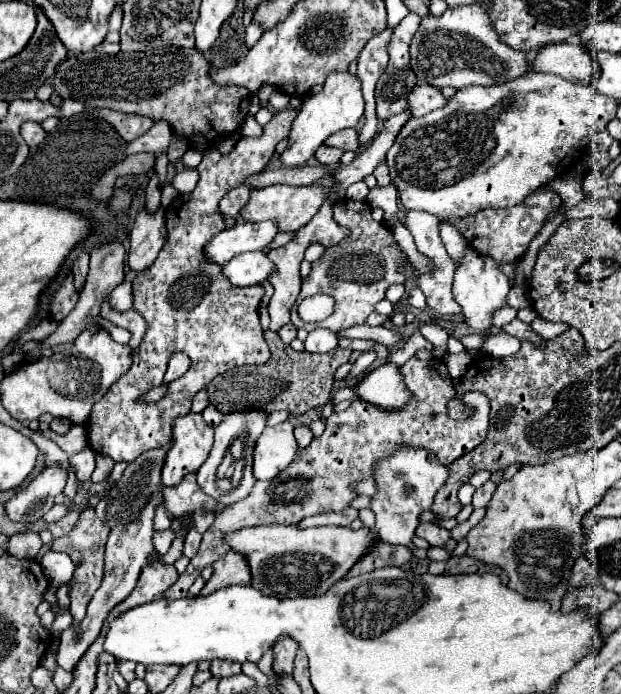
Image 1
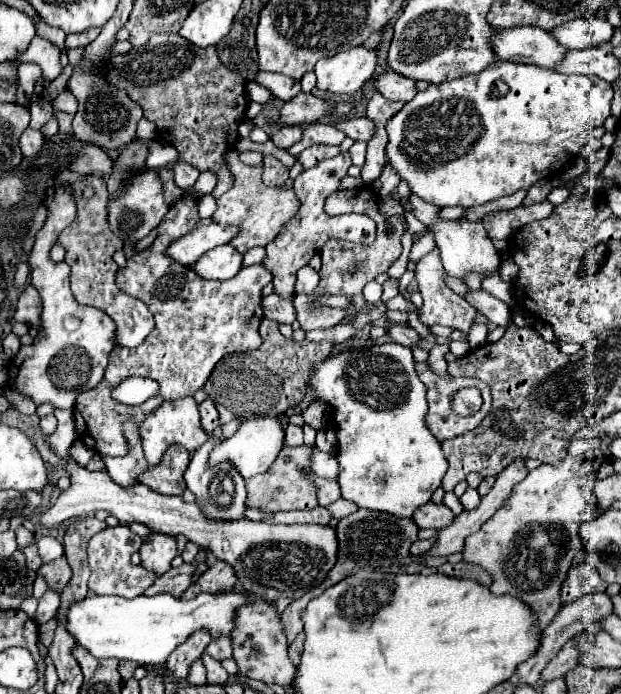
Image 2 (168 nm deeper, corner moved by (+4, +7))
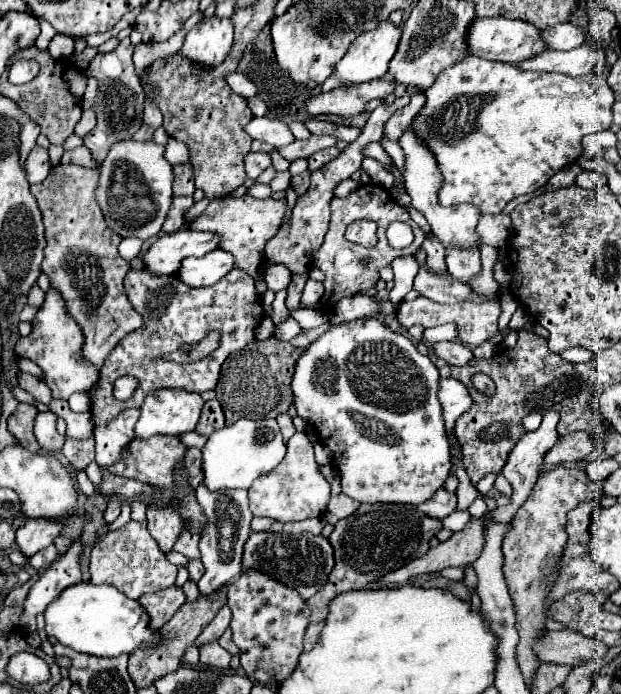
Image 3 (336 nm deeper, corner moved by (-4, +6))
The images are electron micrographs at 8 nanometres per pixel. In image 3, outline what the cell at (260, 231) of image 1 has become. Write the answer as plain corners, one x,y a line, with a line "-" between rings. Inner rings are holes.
180,229
170,235
160,235
158,241
144,253
142,261
150,273
174,275
182,259
202,257
214,251
216,245
218,245
218,237
214,233

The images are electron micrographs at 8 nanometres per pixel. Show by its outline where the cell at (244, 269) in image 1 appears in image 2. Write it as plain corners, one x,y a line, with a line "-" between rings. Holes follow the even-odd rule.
224,244
224,246
212,248
210,252
206,252
200,258
200,262
192,264
192,268
202,278
228,280
228,278
234,278
240,272
240,268
242,268
242,254
234,246

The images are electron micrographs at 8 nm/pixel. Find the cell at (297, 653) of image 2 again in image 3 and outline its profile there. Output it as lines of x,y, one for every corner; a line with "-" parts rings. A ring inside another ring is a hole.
320,621
320,623
310,623
310,627
308,627
306,635
304,635
304,651
310,651
310,649
316,645
322,627
324,627
324,621

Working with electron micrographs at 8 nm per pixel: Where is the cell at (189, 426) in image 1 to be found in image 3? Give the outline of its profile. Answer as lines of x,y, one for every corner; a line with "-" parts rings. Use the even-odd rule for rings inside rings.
160,389
144,399
140,405
140,419
136,423
136,435
148,439
152,435
182,435
194,431
200,411
202,397
180,389

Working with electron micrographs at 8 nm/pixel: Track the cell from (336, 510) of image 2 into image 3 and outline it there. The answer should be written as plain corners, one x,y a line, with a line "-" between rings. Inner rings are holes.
344,493
334,495
334,497
330,499
330,503
328,503
328,509
326,509
326,513
324,513
324,519
334,525
334,523
338,523
340,519
350,517
358,507
360,507
360,503
356,503
356,499
350,499
348,495
344,495

